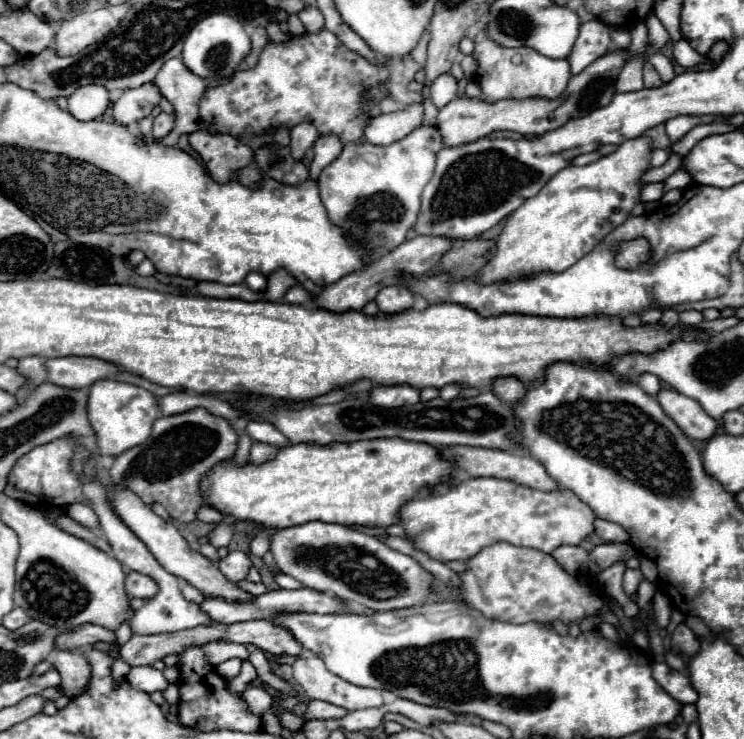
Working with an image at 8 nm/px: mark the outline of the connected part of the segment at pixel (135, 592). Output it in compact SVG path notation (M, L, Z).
M129 572L125 578L125 590L131 598L151 598L157 594L157 584L139 572Z

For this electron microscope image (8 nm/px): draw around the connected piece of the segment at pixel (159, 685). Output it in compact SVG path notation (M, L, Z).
M135 666L127 672L125 680L135 690L141 690L141 692L147 692L147 694L157 692L157 690L163 692L169 686L169 682L161 674L161 670L155 670L153 666Z

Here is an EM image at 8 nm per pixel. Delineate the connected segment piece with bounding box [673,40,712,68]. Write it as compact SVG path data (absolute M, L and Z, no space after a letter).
M679 40L675 42L675 48L673 48L673 54L675 54L675 60L681 64L681 66L697 66L704 62L712 63L711 60L706 59L705 56L701 56L697 50L693 50L693 46L687 42L687 40Z

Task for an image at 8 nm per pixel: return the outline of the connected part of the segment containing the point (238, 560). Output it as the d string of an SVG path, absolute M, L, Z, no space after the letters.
M237 550L237 552L229 552L217 566L227 580L239 582L239 580L245 580L245 576L253 564L249 560L249 554Z

